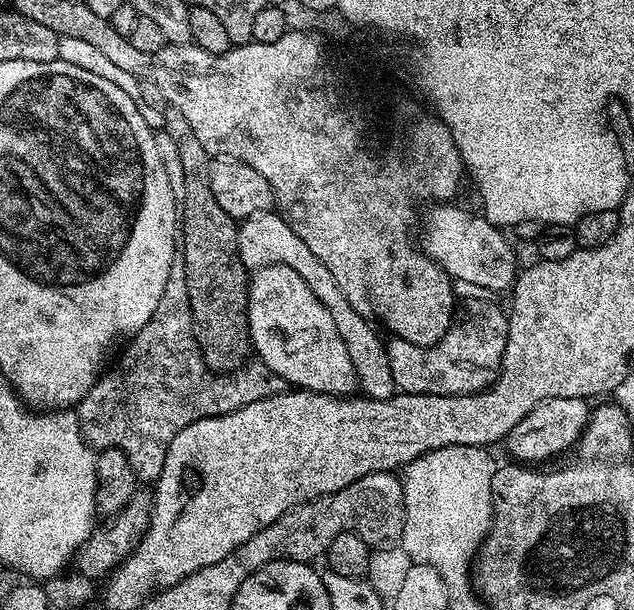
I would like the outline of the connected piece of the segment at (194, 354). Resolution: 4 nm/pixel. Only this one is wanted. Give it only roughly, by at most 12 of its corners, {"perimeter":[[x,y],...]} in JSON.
{"perimeter":[[186,267],[78,401],[91,448],[157,480],[197,420],[287,391],[261,362],[208,374]]}

